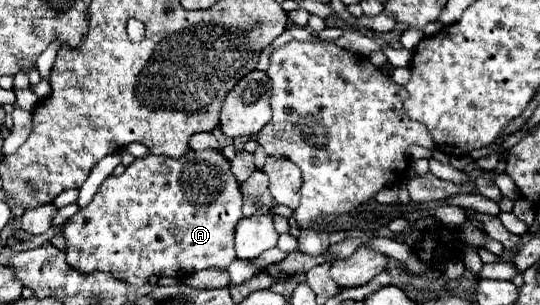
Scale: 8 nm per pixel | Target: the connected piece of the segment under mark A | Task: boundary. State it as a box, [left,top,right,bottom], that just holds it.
[61,151,243,287]

